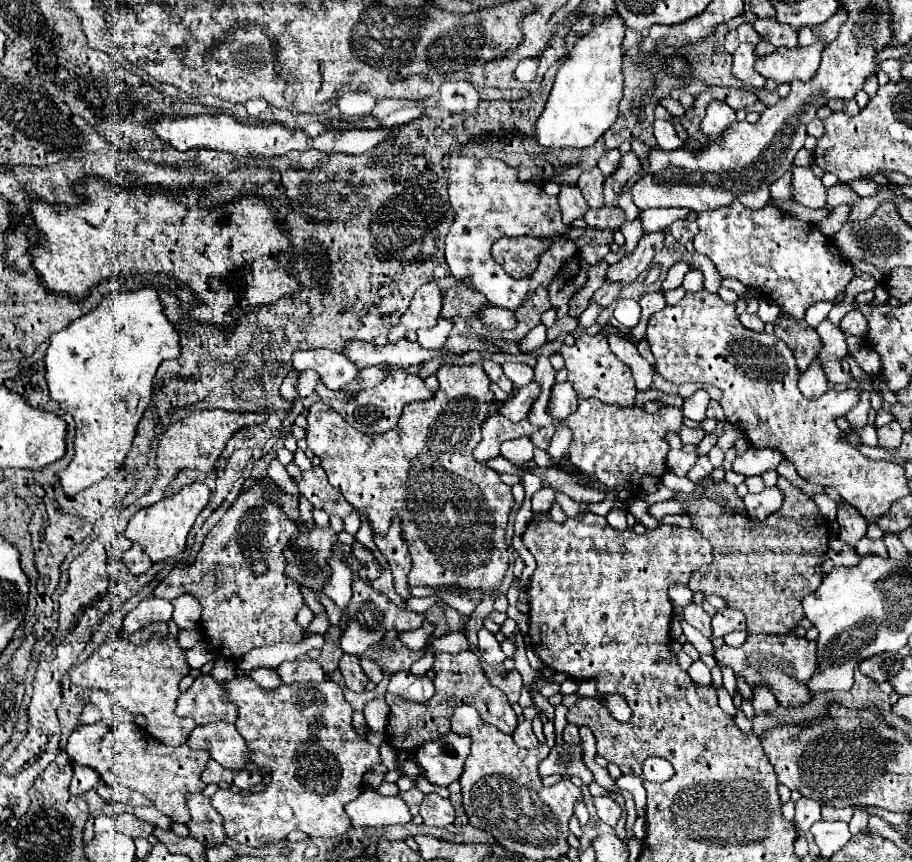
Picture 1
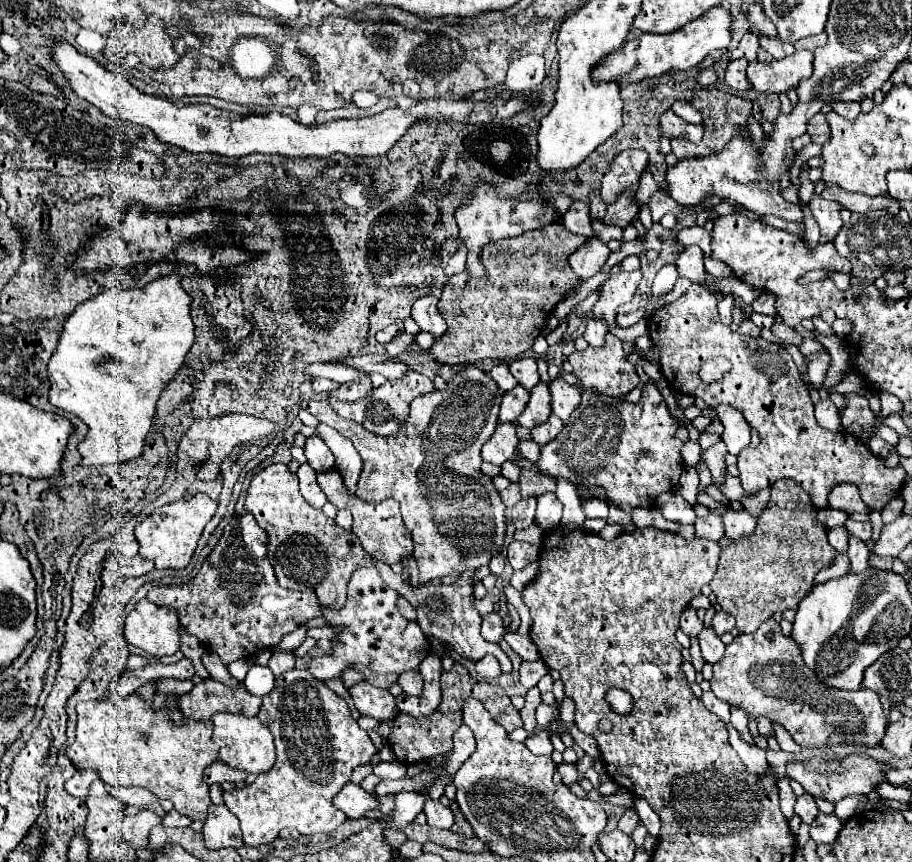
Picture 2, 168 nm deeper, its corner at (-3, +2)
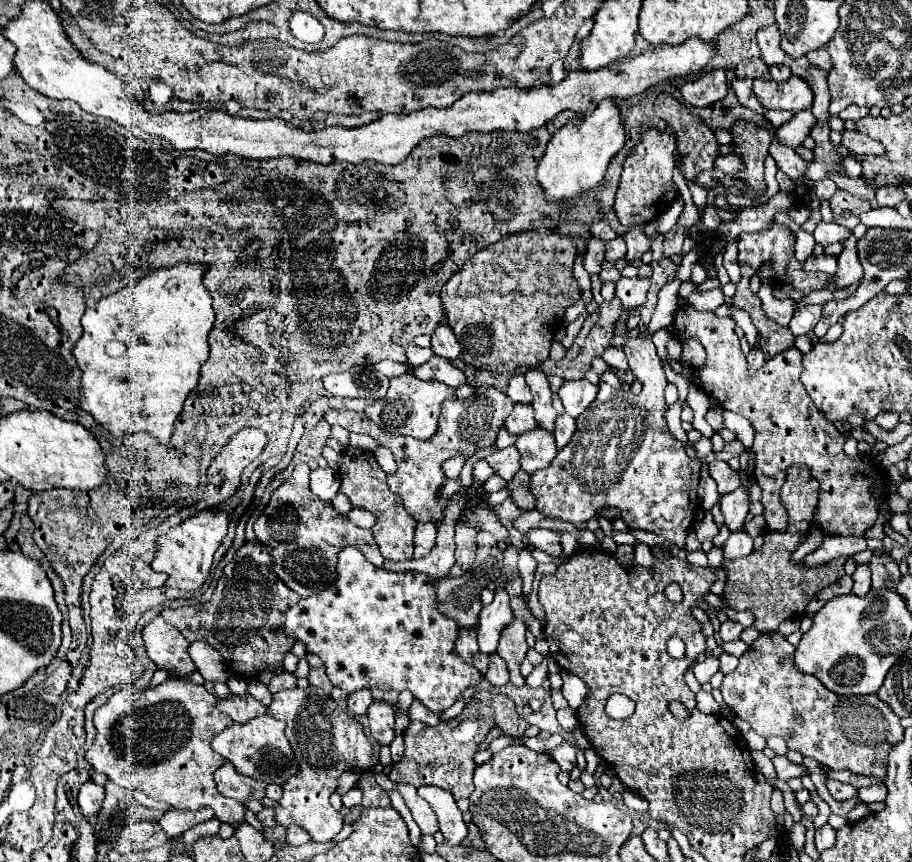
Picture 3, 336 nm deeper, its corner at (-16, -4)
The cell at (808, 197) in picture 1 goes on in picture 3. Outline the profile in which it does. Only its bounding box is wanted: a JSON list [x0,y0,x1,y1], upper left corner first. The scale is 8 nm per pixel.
[836,235,864,289]

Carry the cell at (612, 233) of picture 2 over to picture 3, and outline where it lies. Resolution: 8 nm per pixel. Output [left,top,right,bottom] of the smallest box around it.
[606,237,626,263]

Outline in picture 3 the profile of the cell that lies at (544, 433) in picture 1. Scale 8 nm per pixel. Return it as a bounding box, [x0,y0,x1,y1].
[554,413,576,449]

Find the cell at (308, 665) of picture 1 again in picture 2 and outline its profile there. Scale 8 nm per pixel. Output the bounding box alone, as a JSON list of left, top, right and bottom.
[309,567,431,681]

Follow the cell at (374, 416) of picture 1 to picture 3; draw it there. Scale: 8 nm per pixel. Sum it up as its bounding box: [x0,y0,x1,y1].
[366,375,456,439]

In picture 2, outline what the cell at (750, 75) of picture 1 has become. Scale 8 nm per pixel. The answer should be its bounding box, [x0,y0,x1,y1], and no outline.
[725,59,751,91]

